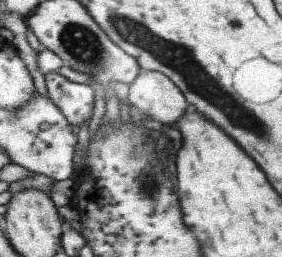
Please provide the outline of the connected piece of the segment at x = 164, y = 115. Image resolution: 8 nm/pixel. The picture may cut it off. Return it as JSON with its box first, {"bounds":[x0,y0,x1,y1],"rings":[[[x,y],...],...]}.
{"bounds":[128,69,191,124],"rings":[[[142,69],[138,78],[129,87],[128,100],[139,115],[157,124],[178,123],[191,106],[182,89],[162,72]]]}

